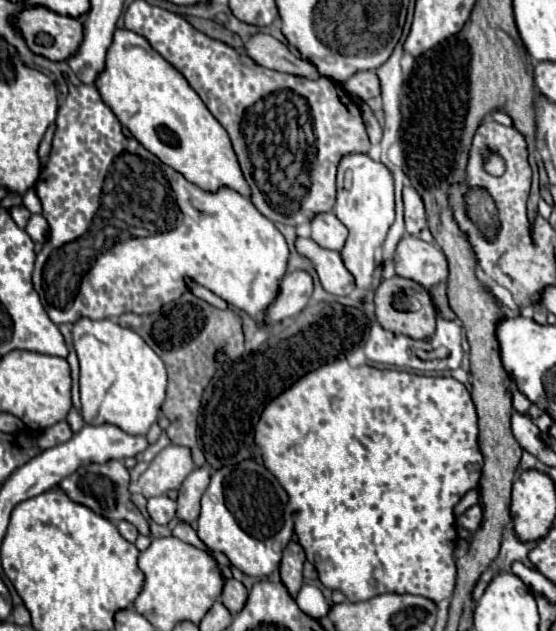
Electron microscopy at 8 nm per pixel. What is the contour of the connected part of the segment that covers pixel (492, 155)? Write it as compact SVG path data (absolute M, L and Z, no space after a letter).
M487 150L483 168L485 168L485 172L491 174L491 176L503 176L503 174L505 174L505 160L503 160L495 150Z

